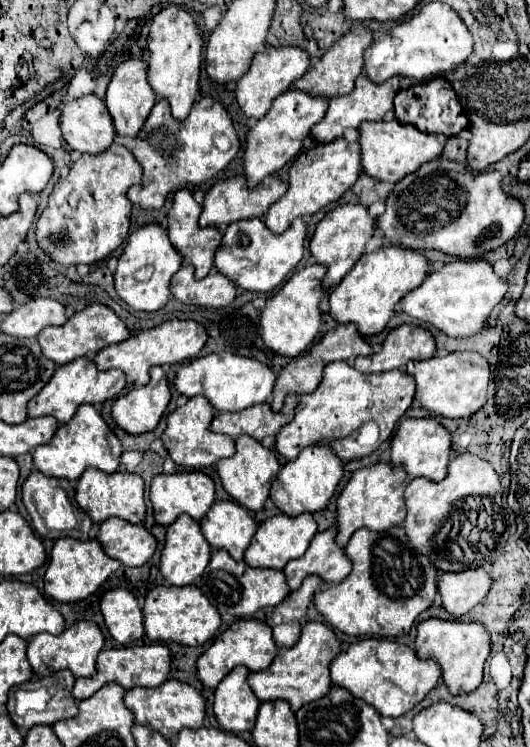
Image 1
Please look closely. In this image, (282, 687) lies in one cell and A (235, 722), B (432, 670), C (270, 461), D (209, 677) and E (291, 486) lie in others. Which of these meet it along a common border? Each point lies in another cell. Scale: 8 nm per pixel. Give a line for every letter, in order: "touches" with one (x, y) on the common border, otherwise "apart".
A: touches (252, 689)
B: touches (330, 664)
C: apart
D: touches (268, 666)
E: apart

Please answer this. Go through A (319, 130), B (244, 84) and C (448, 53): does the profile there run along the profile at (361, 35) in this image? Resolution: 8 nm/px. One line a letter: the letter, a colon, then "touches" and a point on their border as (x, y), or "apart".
A: touches (347, 93)
B: touches (302, 76)
C: touches (363, 56)

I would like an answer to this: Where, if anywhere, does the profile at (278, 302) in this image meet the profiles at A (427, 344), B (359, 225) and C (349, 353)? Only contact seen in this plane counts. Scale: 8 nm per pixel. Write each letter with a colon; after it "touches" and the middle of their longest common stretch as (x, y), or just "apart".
A: apart
B: touches (323, 275)
C: touches (305, 351)

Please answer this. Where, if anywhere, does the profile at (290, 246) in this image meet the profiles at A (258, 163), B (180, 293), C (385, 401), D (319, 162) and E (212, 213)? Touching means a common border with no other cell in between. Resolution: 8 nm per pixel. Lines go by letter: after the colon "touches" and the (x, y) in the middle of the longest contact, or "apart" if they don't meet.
A: apart
B: touches (227, 278)
C: apart
D: touches (284, 230)
E: touches (242, 219)

